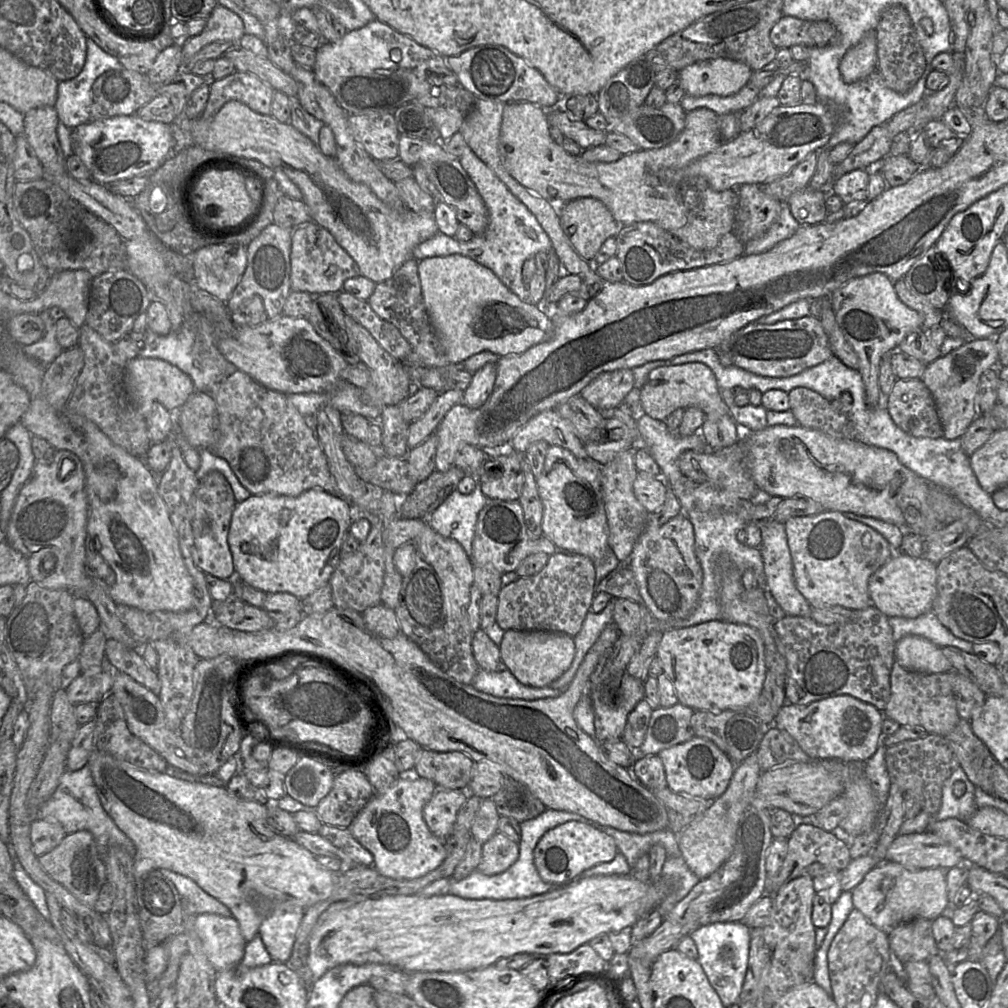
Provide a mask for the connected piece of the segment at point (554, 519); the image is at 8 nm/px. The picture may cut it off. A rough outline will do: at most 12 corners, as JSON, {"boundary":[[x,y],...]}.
{"boundary":[[549,446],[542,532],[600,561],[609,548],[600,465]]}

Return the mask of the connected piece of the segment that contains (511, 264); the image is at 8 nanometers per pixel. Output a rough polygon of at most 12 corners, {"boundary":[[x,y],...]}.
{"boundary":[[469,146],[459,161],[485,203],[469,242],[438,232],[412,257],[467,256],[530,303],[522,267],[551,240]]}

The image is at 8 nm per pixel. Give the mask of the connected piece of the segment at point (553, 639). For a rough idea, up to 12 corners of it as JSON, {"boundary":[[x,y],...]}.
{"boundary":[[509,629],[501,662],[523,685],[550,686],[571,666],[573,637]]}

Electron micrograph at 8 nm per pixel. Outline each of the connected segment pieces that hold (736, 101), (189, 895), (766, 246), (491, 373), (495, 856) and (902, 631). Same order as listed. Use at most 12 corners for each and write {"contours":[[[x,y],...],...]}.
{"contours":[[[747,83],[729,96],[684,94],[680,104],[688,112],[705,107],[717,115],[747,109],[759,96]],[[159,869],[175,885],[190,914],[232,917],[230,910],[193,880]],[[788,202],[763,235],[745,243],[744,253],[766,252],[790,238],[801,225]],[[496,363],[477,370],[462,403],[479,408],[490,397]],[[498,831],[483,844],[477,871],[501,874],[519,845]],[[933,610],[916,618],[889,617],[895,643],[905,636],[967,653],[973,643],[953,635]]]}

